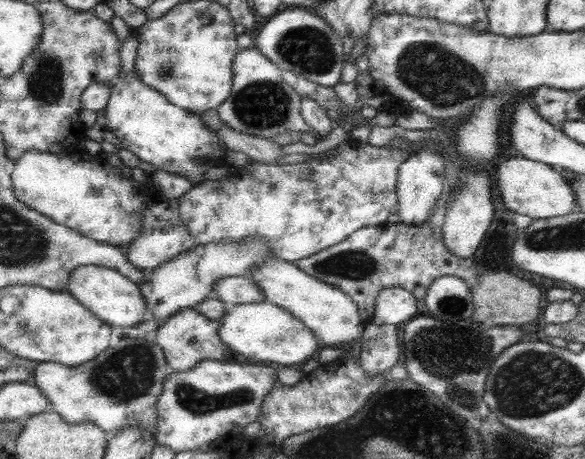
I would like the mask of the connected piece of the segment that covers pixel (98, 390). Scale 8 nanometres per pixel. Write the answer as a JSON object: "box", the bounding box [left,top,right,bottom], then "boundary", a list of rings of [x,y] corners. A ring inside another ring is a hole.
{"box":[31,339,167,435],"boundary":[[[121,339],[115,347],[107,347],[91,361],[73,369],[55,363],[39,363],[31,383],[47,397],[49,411],[57,413],[69,425],[93,423],[109,435],[115,435],[125,427],[155,433],[155,401],[163,391],[163,379],[167,377],[165,365],[163,351],[151,339]]]}

